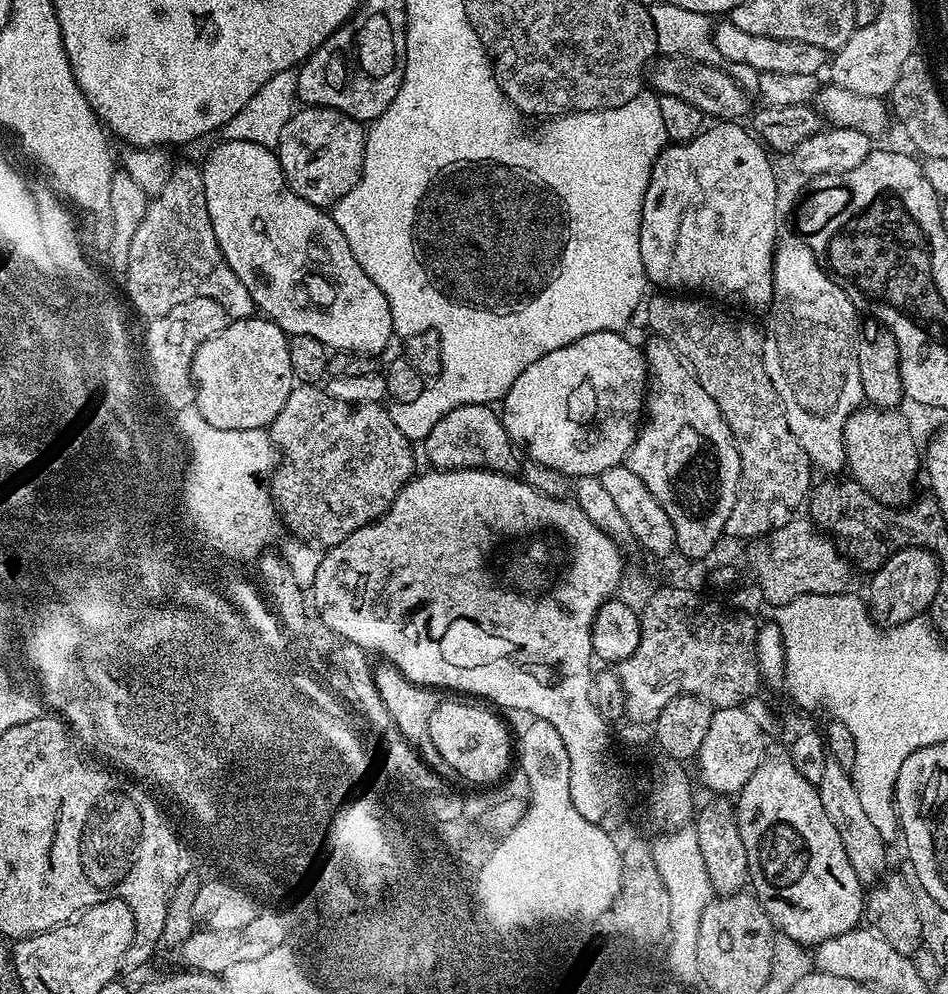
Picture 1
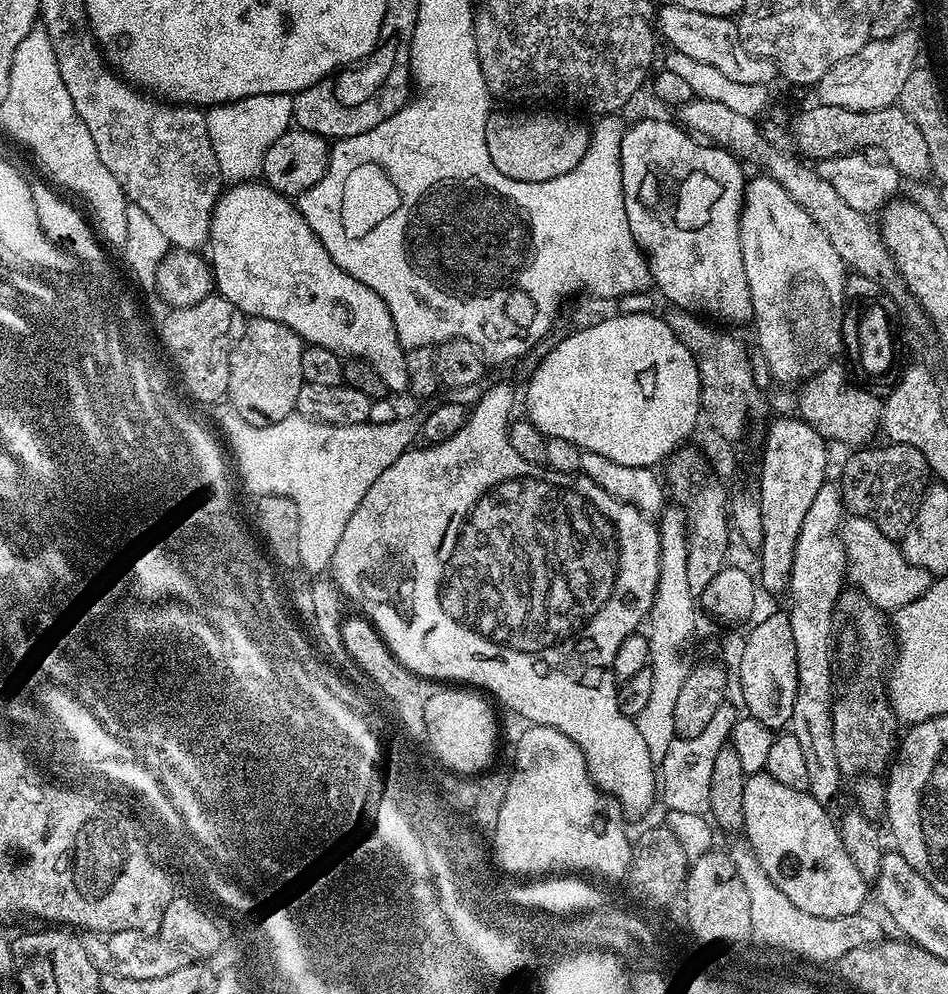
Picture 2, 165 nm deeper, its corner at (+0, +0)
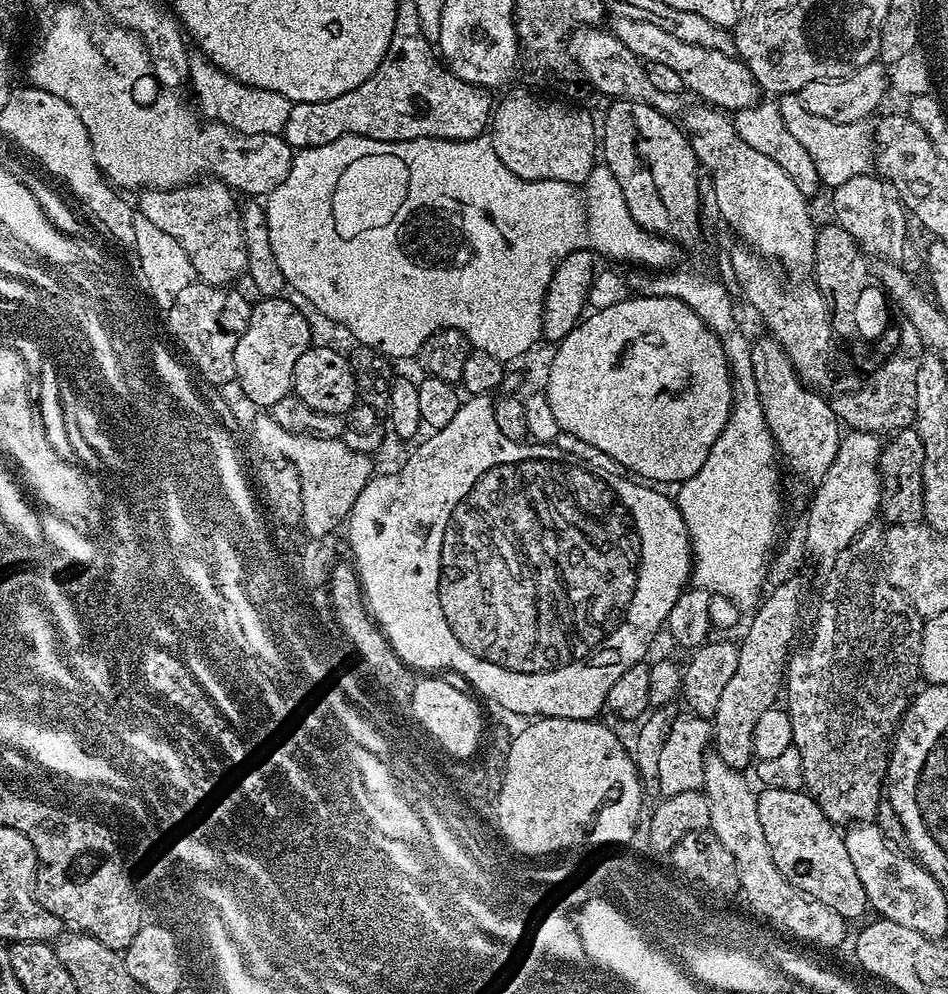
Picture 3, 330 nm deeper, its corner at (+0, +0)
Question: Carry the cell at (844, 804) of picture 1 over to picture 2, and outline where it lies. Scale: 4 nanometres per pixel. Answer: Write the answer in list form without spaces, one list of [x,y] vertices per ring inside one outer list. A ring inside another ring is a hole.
[[[824,483],[811,502],[810,510],[802,522],[801,532],[797,536],[792,575],[787,587],[787,591],[792,592],[792,608],[790,607],[788,616],[794,632],[798,672],[797,700],[794,702],[790,734],[798,738],[802,751],[806,753],[806,766],[810,773],[807,791],[821,802],[834,799],[839,794],[842,783],[832,733],[832,609],[836,607],[836,599],[846,584],[844,543],[840,540],[840,525],[845,519],[846,509],[840,498],[839,483]]]

